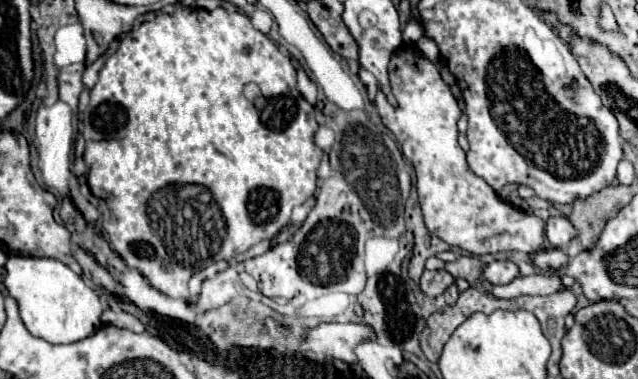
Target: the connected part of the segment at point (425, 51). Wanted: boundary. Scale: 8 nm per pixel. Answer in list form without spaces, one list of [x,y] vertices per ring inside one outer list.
[[[423,36],[421,40],[417,40],[417,48],[419,48],[419,52],[421,52],[425,58],[429,58],[431,62],[435,62],[435,60],[439,58],[437,44],[435,44],[431,38],[427,38],[427,36]]]

